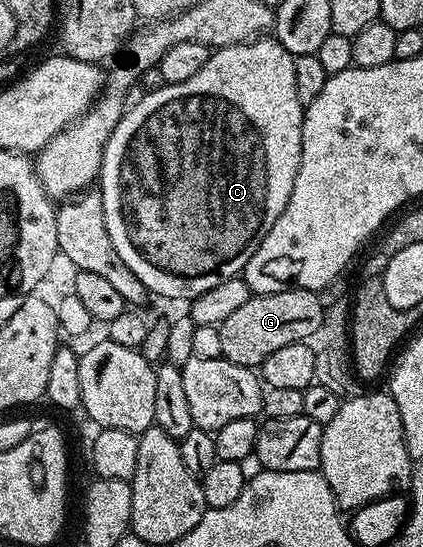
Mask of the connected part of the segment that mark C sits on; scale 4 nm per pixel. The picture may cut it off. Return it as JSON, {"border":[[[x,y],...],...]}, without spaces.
{"border":[[[256,37],[249,43],[234,43],[212,50],[209,61],[205,61],[205,66],[195,76],[189,77],[189,81],[159,85],[156,91],[141,96],[135,104],[132,102],[124,110],[103,150],[103,164],[99,170],[97,186],[103,198],[103,216],[105,229],[109,229],[109,241],[113,241],[113,249],[117,249],[121,261],[125,261],[125,265],[137,273],[141,285],[145,285],[152,296],[190,301],[213,289],[213,285],[221,285],[221,281],[236,278],[249,257],[257,253],[257,245],[265,241],[265,233],[273,229],[273,221],[281,217],[293,193],[293,181],[297,181],[303,148],[305,104],[297,101],[297,85],[293,78],[294,60],[295,56],[289,54],[274,37]]]}

